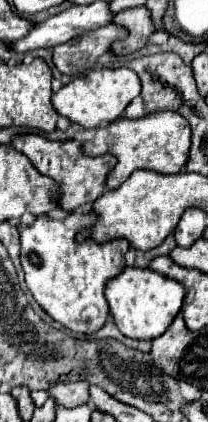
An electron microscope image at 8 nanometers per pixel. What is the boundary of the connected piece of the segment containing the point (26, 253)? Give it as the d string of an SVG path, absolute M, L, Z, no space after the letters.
M69 212L65 218L55 220L51 216L37 216L35 222L31 226L19 226L19 234L21 234L21 266L25 272L25 282L27 288L31 290L33 298L37 300L37 304L59 324L63 324L65 328L79 332L79 334L93 334L97 332L109 314L109 306L105 300L105 284L109 278L117 276L119 270L125 268L125 258L123 254L129 248L129 242L125 238L115 238L109 242L95 242L93 238L85 238L83 242L77 240L77 234L81 230L89 230L95 226L97 222L97 214L95 212Z

